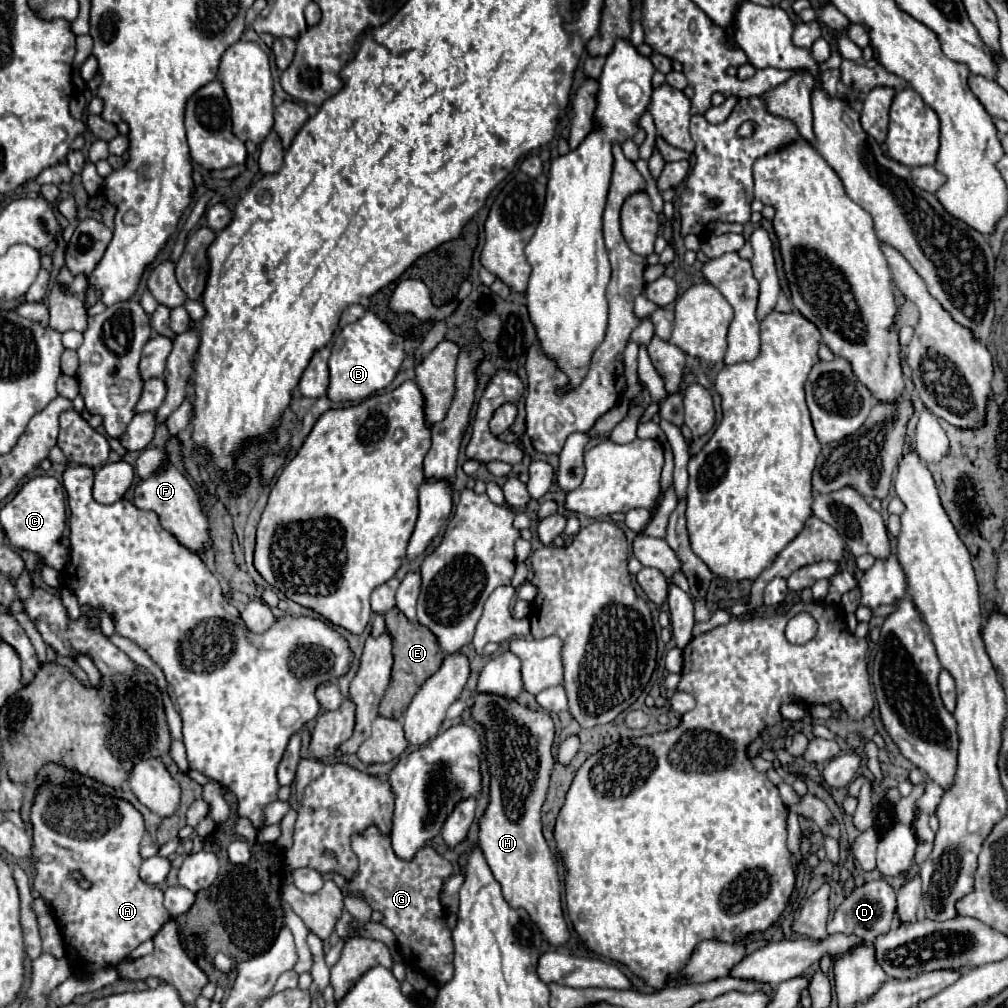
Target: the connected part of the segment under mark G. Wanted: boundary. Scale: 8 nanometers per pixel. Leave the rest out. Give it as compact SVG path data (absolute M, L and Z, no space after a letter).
M375 824L367 826L363 832L355 832L351 848L359 860L357 872L347 882L339 872L335 872L333 880L337 886L345 894L363 898L373 910L383 912L383 924L393 930L411 966L421 970L439 986L447 984L453 976L453 944L451 930L443 918L439 892L443 880L453 874L453 866L431 846L423 846L411 860L399 858L391 848L391 836L381 832Z

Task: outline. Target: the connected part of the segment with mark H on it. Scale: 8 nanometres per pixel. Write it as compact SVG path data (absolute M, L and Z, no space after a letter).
M475 692L471 718L485 730L487 768L489 768L489 804L479 822L479 844L485 860L501 884L505 900L513 908L525 908L539 924L549 944L561 946L569 932L561 910L561 888L555 858L543 838L541 806L547 798L555 758L551 752L555 724L551 714L531 710L513 698L489 692Z

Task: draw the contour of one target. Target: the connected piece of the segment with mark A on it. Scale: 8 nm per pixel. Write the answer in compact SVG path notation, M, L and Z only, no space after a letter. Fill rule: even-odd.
M43 782L35 790L29 820L33 826L31 860L37 870L33 888L55 912L65 944L65 956L75 976L89 978L103 968L121 964L141 942L151 940L161 930L161 926L171 920L171 914L163 906L163 890L139 878L139 866L143 862L139 850L145 836L145 822L141 812L131 802L119 796L99 794L97 790L87 786L77 788L73 784L61 786ZM71 870L79 870L85 880L91 882L91 888L83 890L75 880L71 880Z

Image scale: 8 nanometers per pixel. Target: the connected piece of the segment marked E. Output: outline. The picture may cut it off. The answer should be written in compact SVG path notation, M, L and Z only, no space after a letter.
M397 606L391 608L385 614L385 620L387 620L387 632L393 636L395 664L393 664L393 674L391 674L389 688L387 688L387 692L381 700L379 714L399 720L403 716L407 704L411 702L411 698L419 690L419 682L423 684L423 680L427 680L427 676L433 676L439 670L439 664L443 662L445 654L443 654L439 642L437 642L437 636L427 626L407 620L407 616Z

